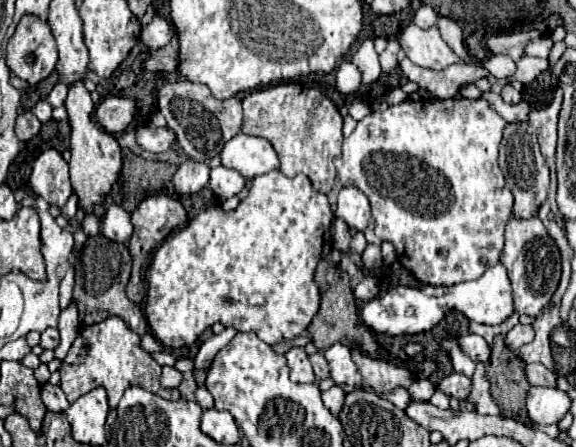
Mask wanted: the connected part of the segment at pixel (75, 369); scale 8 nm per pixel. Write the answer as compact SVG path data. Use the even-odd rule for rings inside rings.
M108 317L102 323L82 329L80 335L82 335L82 339L86 339L86 347L90 347L90 351L86 351L86 355L78 355L78 339L76 339L66 357L66 367L62 367L62 371L60 371L60 375L62 375L60 387L66 393L70 403L74 403L80 395L84 395L96 387L104 387L108 393L108 399L110 399L110 407L116 409L122 393L132 385L138 385L138 387L142 387L150 393L156 393L164 399L170 399L170 401L180 399L178 389L164 389L160 385L162 367L150 357L150 353L140 349L140 337L134 331L130 331L122 319Z

